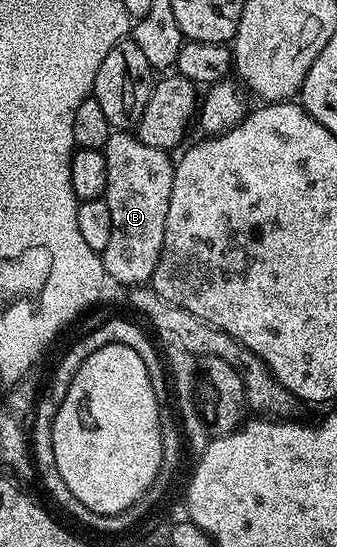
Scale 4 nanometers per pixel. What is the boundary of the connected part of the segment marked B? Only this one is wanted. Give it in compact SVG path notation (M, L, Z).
M134 132L111 133L104 153L108 164L104 200L108 204L108 213L112 215L112 236L108 240L108 248L100 252L102 267L111 283L119 282L125 288L144 286L153 279L160 252L164 248L164 224L168 220L168 200L172 200L176 162L167 151L144 144L144 140L140 140Z

